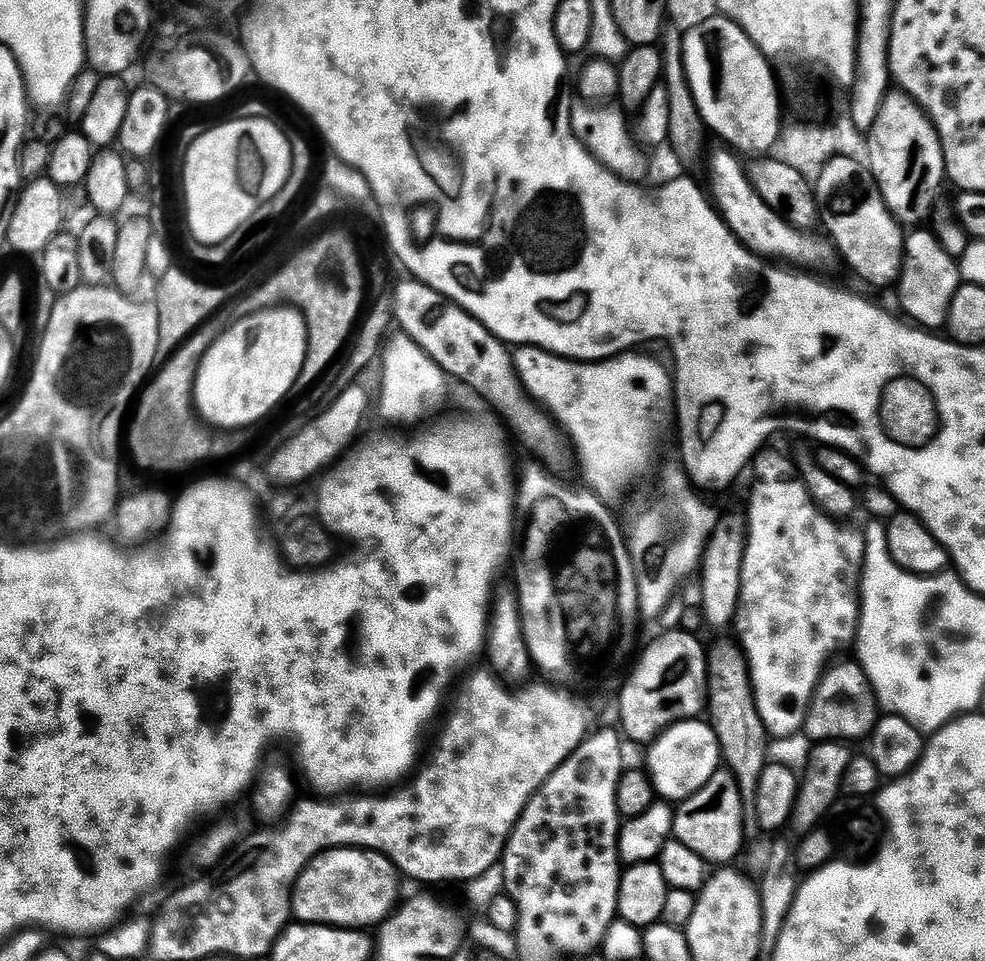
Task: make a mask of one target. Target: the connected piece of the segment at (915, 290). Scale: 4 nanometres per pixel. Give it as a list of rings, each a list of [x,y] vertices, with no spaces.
[[[924,230],[909,231],[904,237],[904,265],[898,281],[901,309],[913,325],[925,330],[940,330],[948,323],[950,302],[954,302],[954,294],[962,283],[960,265],[957,257],[941,246],[935,231],[920,231]]]

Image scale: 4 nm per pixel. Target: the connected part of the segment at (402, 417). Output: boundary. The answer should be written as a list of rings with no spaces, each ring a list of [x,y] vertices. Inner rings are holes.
[[[399,330],[393,331],[384,341],[378,367],[382,376],[378,389],[380,412],[398,424],[410,424],[434,411],[444,396],[444,387],[450,384],[449,377],[437,366],[434,358],[430,358],[414,338]]]

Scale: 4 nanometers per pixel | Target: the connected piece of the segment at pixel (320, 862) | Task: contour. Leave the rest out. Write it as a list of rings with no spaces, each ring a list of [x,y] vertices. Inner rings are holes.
[[[331,848],[321,856],[314,857],[296,879],[292,891],[292,914],[301,924],[326,924],[334,928],[372,930],[383,924],[396,911],[401,899],[400,880],[402,881],[401,872],[380,852],[370,852],[366,848]]]

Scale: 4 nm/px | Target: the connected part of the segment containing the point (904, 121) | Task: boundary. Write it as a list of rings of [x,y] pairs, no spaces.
[[[892,90],[885,96],[878,110],[878,118],[874,118],[874,126],[868,129],[866,139],[868,139],[868,157],[866,157],[868,169],[872,171],[872,177],[876,179],[876,185],[880,187],[882,198],[892,211],[893,218],[904,226],[923,225],[920,223],[928,215],[928,219],[933,215],[932,206],[940,196],[940,187],[946,184],[944,147],[940,145],[940,135],[936,133],[932,119],[912,96],[907,96],[899,90]]]

